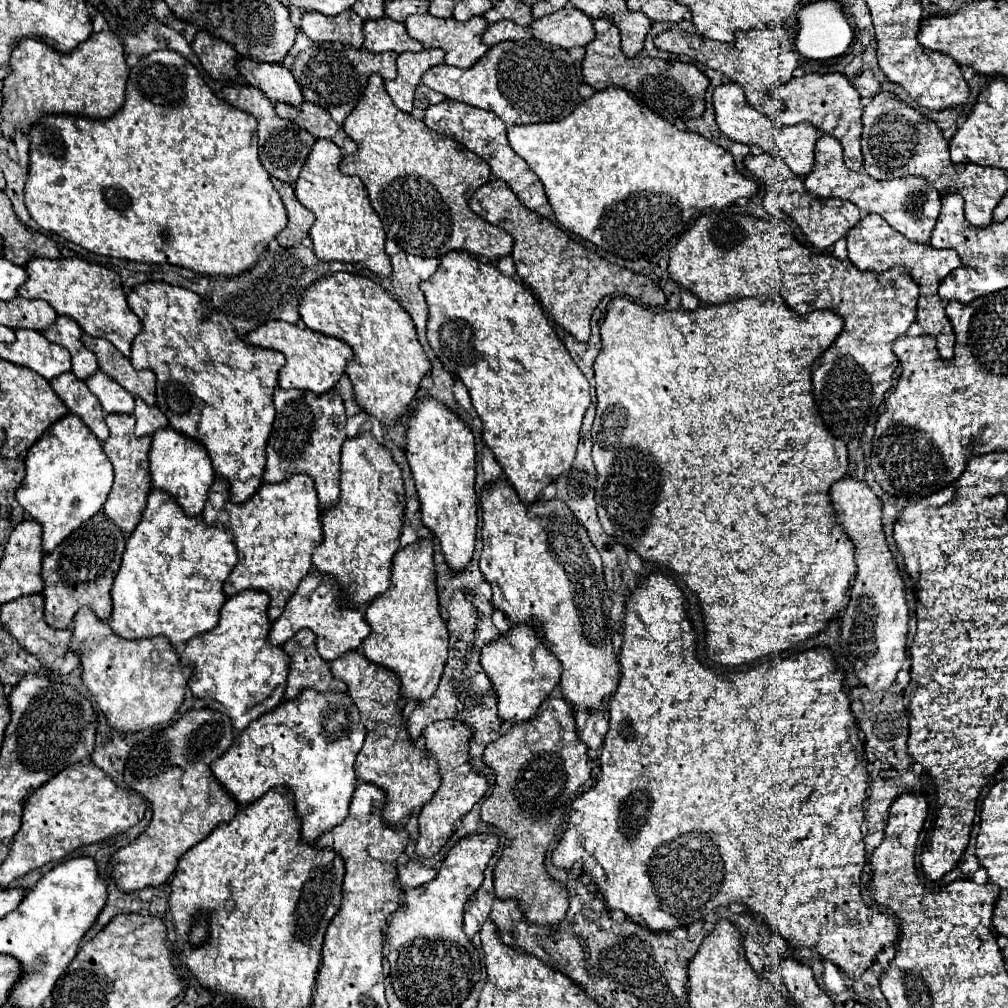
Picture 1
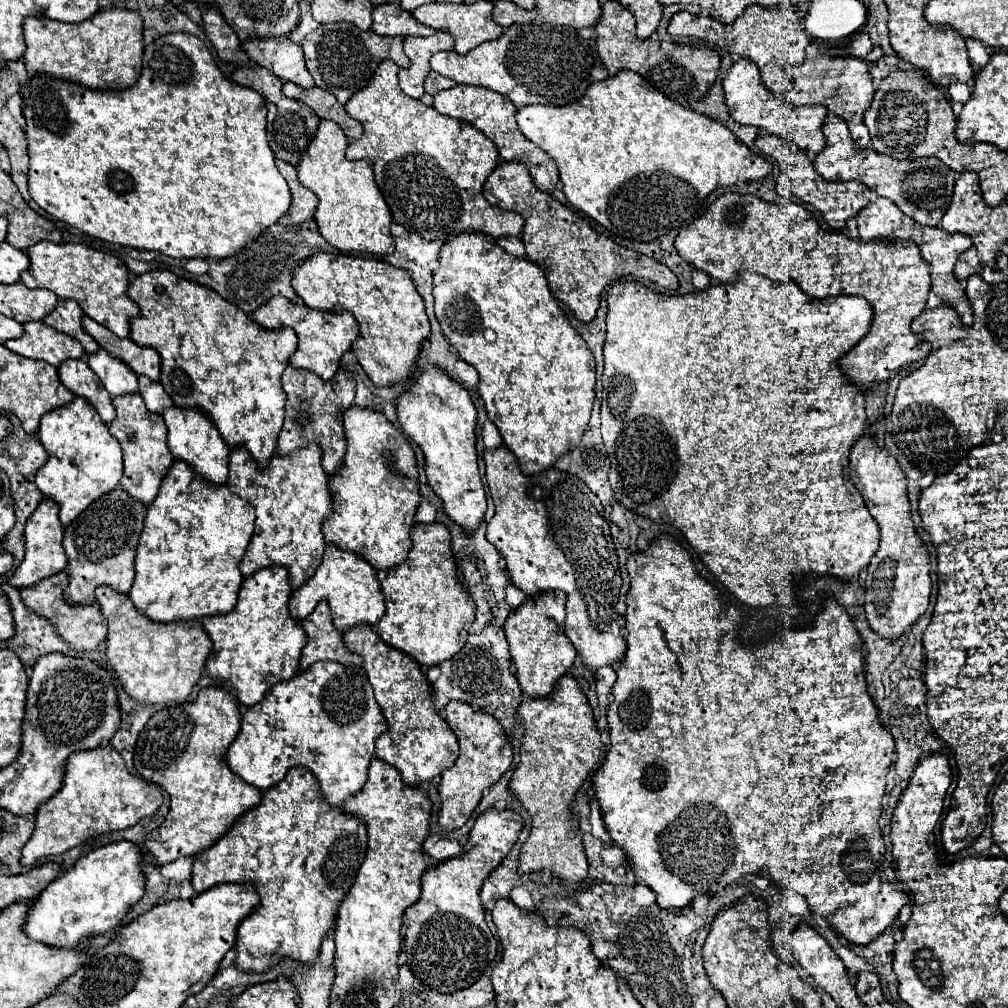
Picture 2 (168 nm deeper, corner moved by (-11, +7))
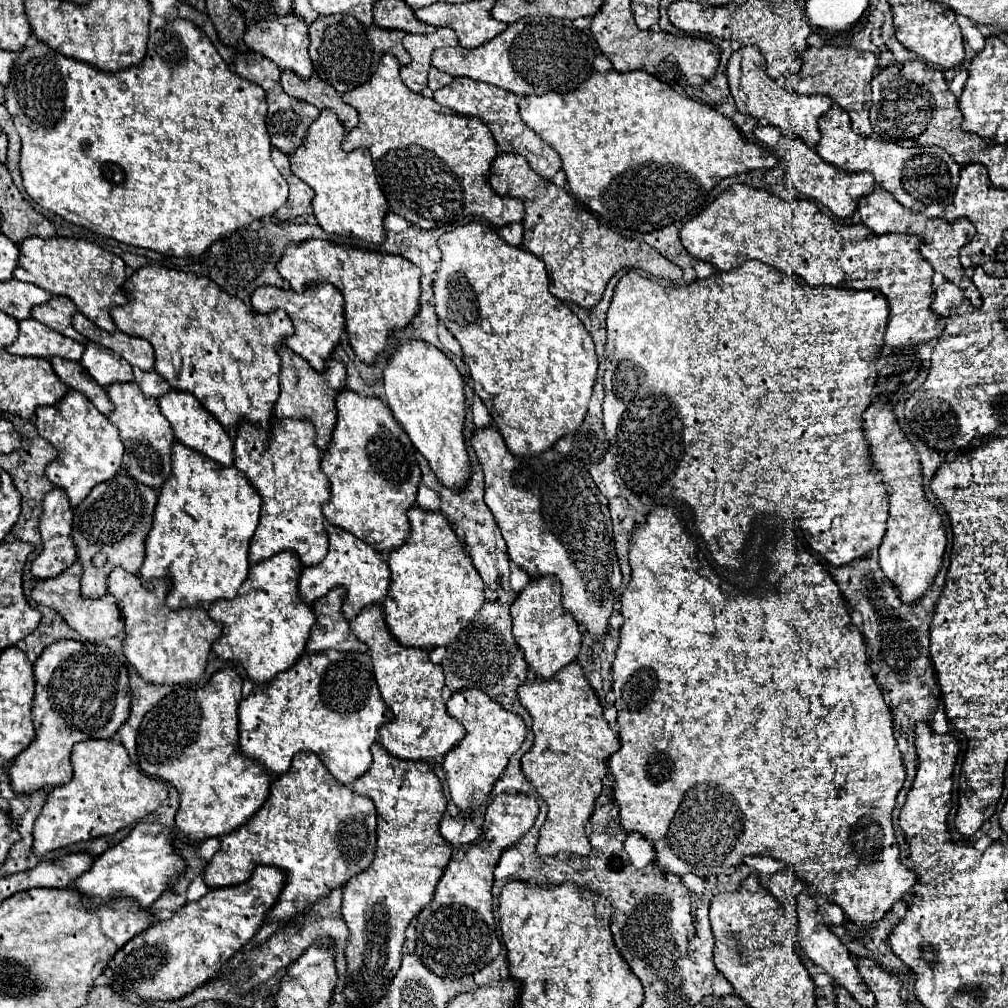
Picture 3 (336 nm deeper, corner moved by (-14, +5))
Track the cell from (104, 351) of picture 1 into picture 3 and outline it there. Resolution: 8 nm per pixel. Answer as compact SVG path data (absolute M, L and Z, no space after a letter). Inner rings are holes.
M82 313L74 315L72 325L80 335L88 337L90 341L94 341L94 343L98 343L98 345L102 345L106 349L112 349L114 353L124 357L130 365L140 367L142 371L152 371L154 369L154 351L152 351L152 345L146 339L130 337L130 335L126 335L122 331L108 333L108 331L96 327Z

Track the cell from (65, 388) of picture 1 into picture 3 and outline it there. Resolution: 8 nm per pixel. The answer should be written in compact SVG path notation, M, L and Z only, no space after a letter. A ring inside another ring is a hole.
M54 357L50 363L52 363L56 375L62 379L62 383L66 383L70 389L86 395L100 413L110 415L114 411L114 405L110 403L106 389L100 387L80 363L68 361L62 357Z

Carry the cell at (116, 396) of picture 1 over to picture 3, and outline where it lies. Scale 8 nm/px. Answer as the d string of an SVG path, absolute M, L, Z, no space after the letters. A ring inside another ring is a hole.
M92 341L86 345L86 351L84 351L80 363L102 387L134 381L130 363L126 363L120 355L116 355L116 353L108 351L106 347L100 347L98 343L92 343Z

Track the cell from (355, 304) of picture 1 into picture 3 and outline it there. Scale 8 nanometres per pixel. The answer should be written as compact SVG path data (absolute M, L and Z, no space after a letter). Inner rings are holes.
M310 239L288 247L286 255L278 263L278 271L296 293L304 293L314 281L326 281L344 295L350 345L356 357L366 365L372 365L378 359L378 353L384 353L390 345L390 335L406 329L420 311L420 269L400 255Z

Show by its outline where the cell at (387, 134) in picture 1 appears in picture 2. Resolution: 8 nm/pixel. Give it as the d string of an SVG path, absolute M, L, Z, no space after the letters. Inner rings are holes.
M391 59L381 61L371 83L351 95L351 101L345 105L347 113L357 119L365 131L361 139L347 145L347 159L365 157L373 163L375 181L391 209L393 221L401 223L411 233L419 233L423 239L447 241L463 231L479 231L493 239L509 235L517 237L523 229L523 217L515 211L493 207L483 197L483 183L499 165L495 143L467 121L463 123L461 119L451 119L419 99L407 97L397 83L397 71L399 67Z

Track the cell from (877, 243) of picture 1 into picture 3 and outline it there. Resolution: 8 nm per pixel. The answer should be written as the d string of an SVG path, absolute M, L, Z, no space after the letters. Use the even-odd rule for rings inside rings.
M876 189L872 191L870 195L864 195L858 203L858 213L860 213L860 219L862 223L874 231L876 235L882 235L882 233L912 233L912 235L918 235L922 237L922 257L932 265L934 271L942 273L946 277L946 281L962 287L964 295L970 299L970 303L974 307L980 307L982 305L982 299L978 295L978 289L974 287L974 283L970 279L966 279L964 275L964 269L958 261L958 253L960 249L976 235L976 229L974 225L968 221L968 219L958 219L954 223L948 223L946 219L938 217L938 219L928 219L924 215L918 215L906 207L902 207L888 191L882 191L882 189Z

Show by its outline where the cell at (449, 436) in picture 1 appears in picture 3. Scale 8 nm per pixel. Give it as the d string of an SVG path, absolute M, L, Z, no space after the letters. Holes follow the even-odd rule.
M404 341L388 361L384 389L392 415L408 433L412 445L426 457L438 481L452 491L466 489L472 477L472 463L464 441L464 381L456 365L434 345Z

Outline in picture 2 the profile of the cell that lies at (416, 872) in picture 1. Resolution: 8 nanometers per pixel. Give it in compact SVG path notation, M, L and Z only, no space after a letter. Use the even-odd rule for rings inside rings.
M433 833L425 839L423 851L433 859L433 861L445 861L451 857L457 857L461 853L461 843L457 839L443 837L441 833Z

